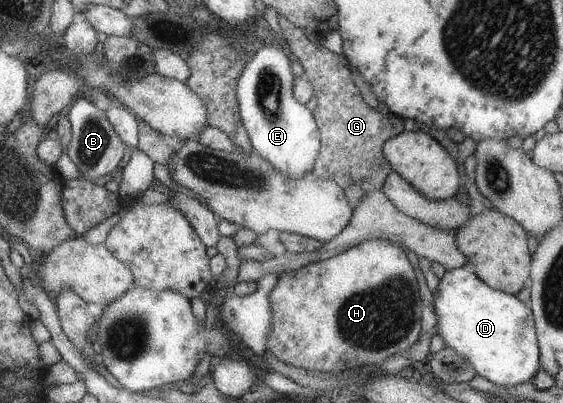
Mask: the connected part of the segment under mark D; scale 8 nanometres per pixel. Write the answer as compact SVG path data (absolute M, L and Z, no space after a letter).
M468 265L446 270L438 281L432 306L436 318L435 334L441 337L446 347L463 356L478 376L497 386L512 386L530 380L540 369L538 337L531 309L515 295L489 287Z

